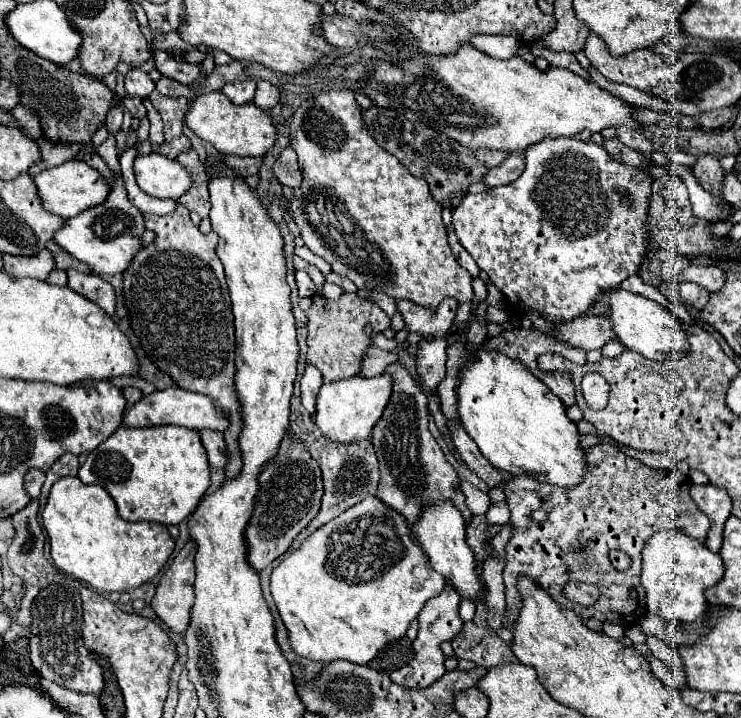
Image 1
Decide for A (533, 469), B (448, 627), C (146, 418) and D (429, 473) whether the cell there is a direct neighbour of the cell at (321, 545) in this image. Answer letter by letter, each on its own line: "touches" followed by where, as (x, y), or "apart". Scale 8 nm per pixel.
A: apart
B: touches (427, 601)
C: apart
D: touches (393, 510)

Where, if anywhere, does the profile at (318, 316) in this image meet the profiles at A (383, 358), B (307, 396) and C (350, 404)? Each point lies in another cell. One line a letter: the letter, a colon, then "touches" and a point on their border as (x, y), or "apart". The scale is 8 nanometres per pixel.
A: touches (363, 358)
B: touches (318, 371)
C: touches (342, 378)

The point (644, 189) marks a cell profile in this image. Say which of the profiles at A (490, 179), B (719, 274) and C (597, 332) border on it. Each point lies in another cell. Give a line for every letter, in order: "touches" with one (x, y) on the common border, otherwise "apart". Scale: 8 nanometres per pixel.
A: touches (516, 178)
B: apart
C: touches (570, 320)

